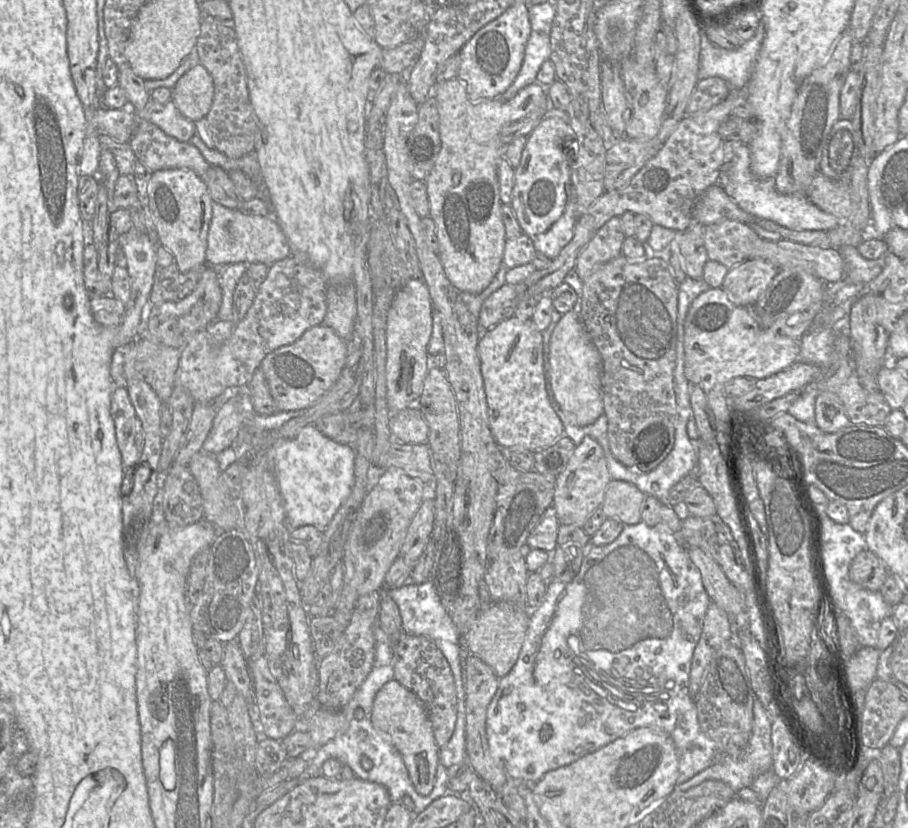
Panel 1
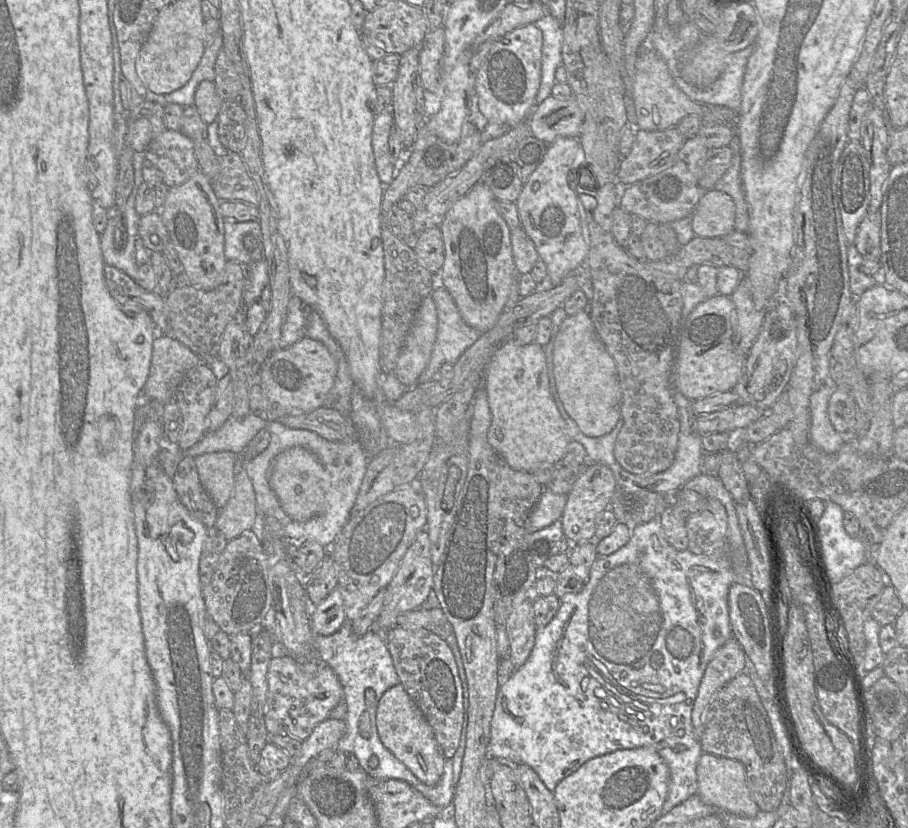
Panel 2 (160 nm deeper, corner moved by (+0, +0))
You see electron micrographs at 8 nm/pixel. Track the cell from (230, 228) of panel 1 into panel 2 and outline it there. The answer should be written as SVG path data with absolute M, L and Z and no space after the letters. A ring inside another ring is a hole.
M224 219L224 231L224 253L227 261L234 261L243 265L251 264L250 250L245 247L244 238L252 236L256 240L256 243L258 239L262 239L259 221L238 222Z

